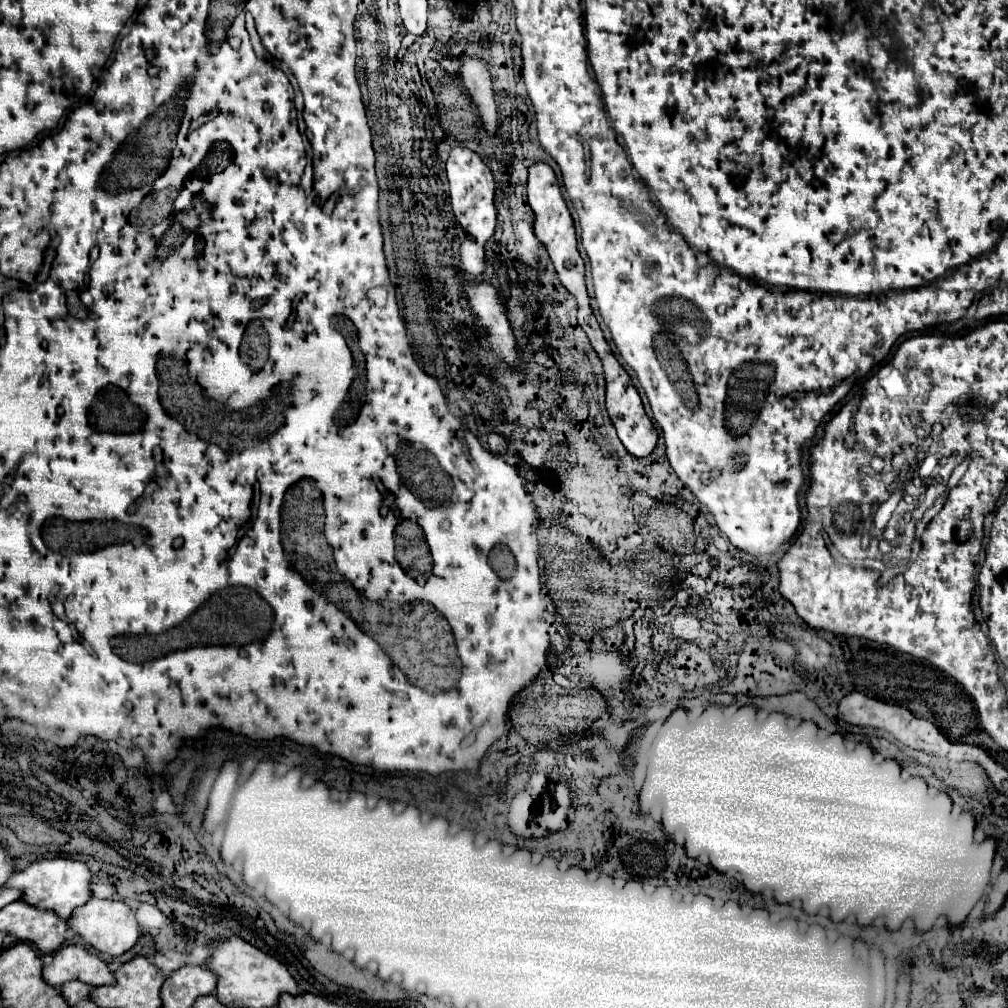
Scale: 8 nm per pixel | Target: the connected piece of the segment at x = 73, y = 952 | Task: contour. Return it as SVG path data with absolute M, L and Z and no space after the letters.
M84 946L60 948L52 962L44 966L42 978L50 986L62 986L70 980L80 980L90 986L106 986L114 982L114 974L108 970L108 964L90 954Z

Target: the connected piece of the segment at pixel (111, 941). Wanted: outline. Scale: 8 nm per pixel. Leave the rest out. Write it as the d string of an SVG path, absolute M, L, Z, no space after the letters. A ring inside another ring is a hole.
M90 898L84 906L78 906L74 914L66 920L68 928L72 928L76 934L80 934L90 946L94 946L102 954L120 956L126 950L130 950L138 938L140 938L140 926L136 922L136 912L118 900L100 900Z

